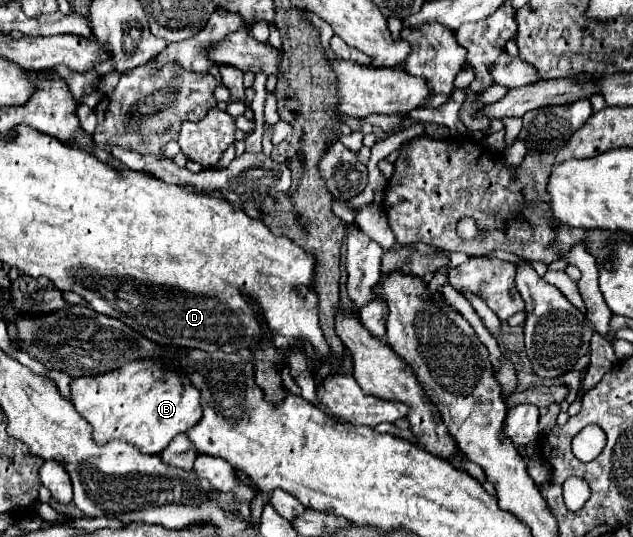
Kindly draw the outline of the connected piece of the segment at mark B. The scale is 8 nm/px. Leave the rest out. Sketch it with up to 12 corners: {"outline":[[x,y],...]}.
{"outline":[[142,358],[76,378],[98,444],[160,454],[202,418],[182,370]]}

